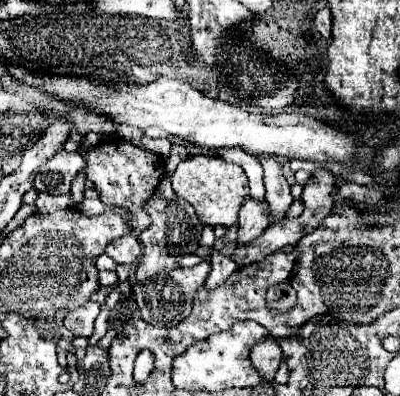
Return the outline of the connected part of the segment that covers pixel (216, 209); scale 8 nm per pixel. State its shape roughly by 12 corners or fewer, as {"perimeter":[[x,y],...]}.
{"perimeter":[[214,153],[170,179],[202,225],[236,225],[248,197],[242,167]]}

